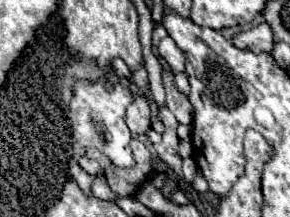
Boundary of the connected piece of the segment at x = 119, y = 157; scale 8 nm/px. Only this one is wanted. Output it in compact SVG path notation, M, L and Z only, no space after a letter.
M79 79L75 83L73 97L71 97L71 103L67 107L67 117L69 117L71 127L73 127L73 133L71 133L73 157L69 161L69 175L73 177L73 181L79 185L79 189L85 195L91 195L95 175L89 175L85 169L81 169L79 159L83 157L83 153L89 147L95 147L97 151L101 151L111 161L113 167L133 167L135 165L135 159L133 159L133 153L129 147L131 131L125 123L125 111L131 103L133 103L133 95L131 95L129 87L123 83L115 83L111 91L107 89L105 79L97 79L97 81Z

